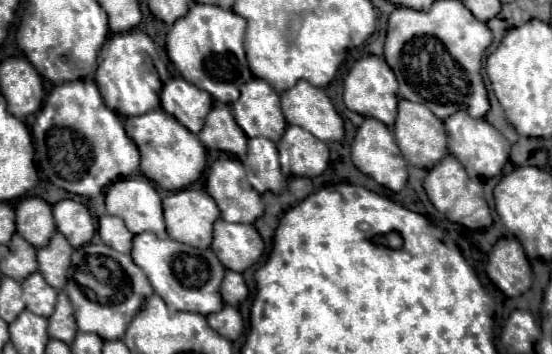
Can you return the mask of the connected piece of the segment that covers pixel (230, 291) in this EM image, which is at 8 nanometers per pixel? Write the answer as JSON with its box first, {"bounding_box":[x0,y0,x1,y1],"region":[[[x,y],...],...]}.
{"bounding_box":[221,271,247,305],"region":[[[227,271],[223,285],[221,285],[221,293],[223,293],[227,305],[239,305],[247,297],[247,289],[245,289],[245,281],[243,281],[241,273]]]}

